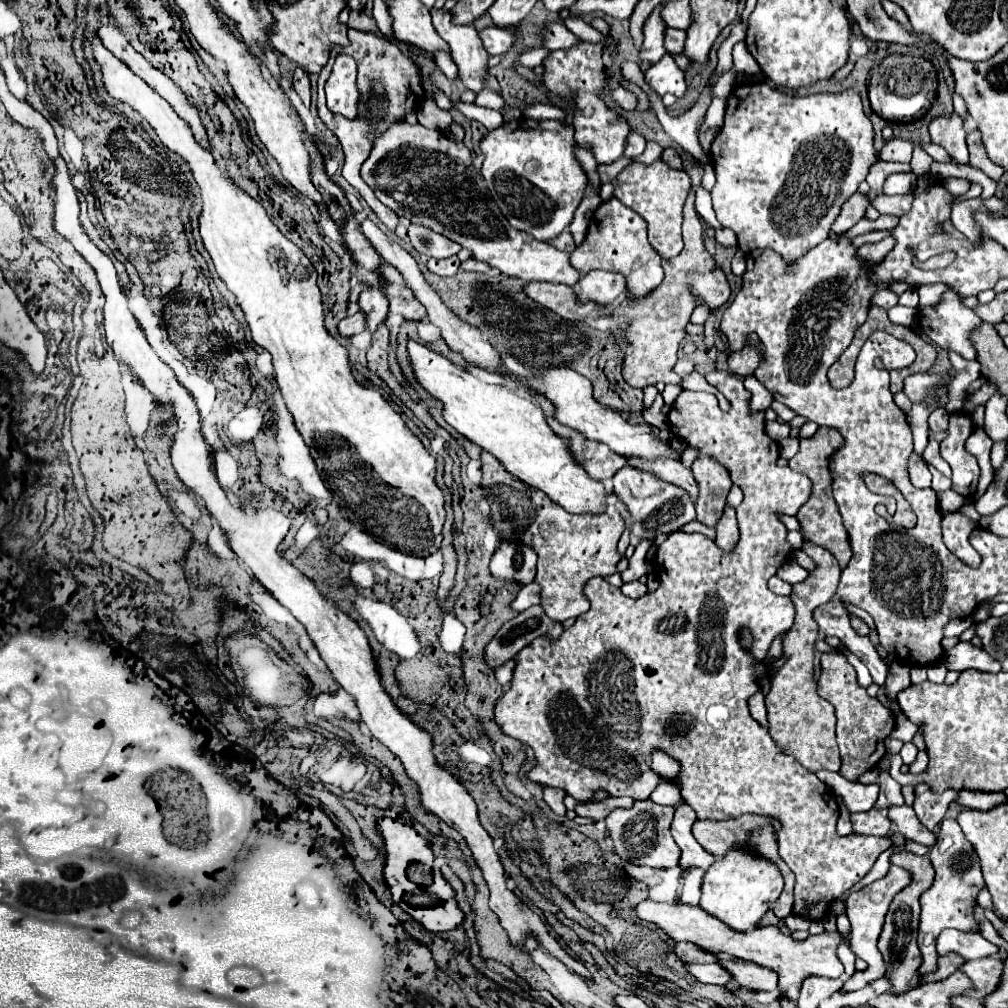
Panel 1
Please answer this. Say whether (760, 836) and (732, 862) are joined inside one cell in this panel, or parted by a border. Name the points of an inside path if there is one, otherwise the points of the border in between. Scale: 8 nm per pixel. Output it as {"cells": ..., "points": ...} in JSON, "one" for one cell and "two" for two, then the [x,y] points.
{"cells":"two","points":[[716,859],[724,857],[734,846],[745,843],[746,846],[755,848],[759,853],[762,853],[768,860],[774,861],[779,866],[783,879]]}

